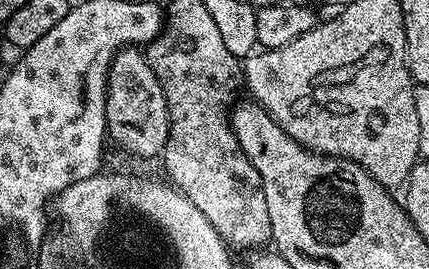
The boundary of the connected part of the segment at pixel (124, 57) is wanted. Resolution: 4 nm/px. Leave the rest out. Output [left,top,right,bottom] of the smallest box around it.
[106,46,170,157]

